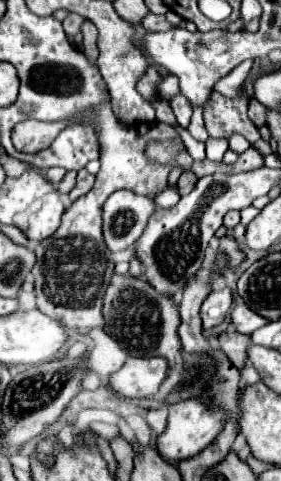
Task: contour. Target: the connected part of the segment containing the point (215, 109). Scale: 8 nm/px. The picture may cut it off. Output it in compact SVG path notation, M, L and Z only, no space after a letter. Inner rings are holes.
M241 86L237 98L227 98L223 94L213 92L211 100L205 104L205 124L209 136L229 138L233 132L239 132L251 144L255 144L261 138L261 134L247 116L247 104L249 104L249 94L245 86Z

